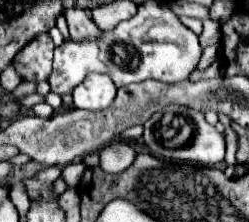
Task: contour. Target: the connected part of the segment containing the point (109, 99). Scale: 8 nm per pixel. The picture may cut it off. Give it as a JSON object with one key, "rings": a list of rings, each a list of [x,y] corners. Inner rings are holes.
{"rings":[[[91,74],[87,76],[87,80],[83,80],[79,86],[73,88],[75,108],[83,108],[83,110],[109,108],[113,104],[115,92],[117,88],[109,76]]]}

